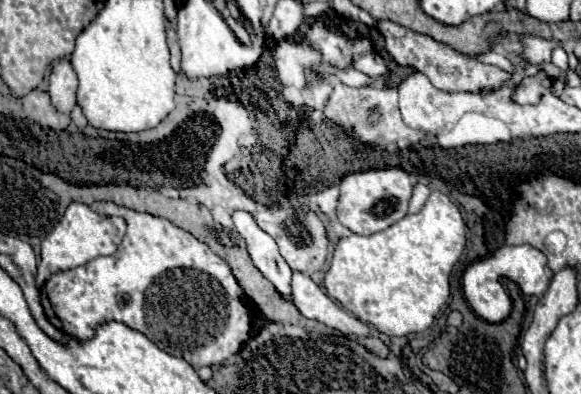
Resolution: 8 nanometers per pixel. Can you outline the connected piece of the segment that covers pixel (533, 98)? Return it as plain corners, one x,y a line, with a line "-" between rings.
539,70
535,76
525,76
517,84
511,98
513,98
513,102
519,102
519,104
537,104
539,98
547,90
551,90
551,86
553,86
553,80
543,70

